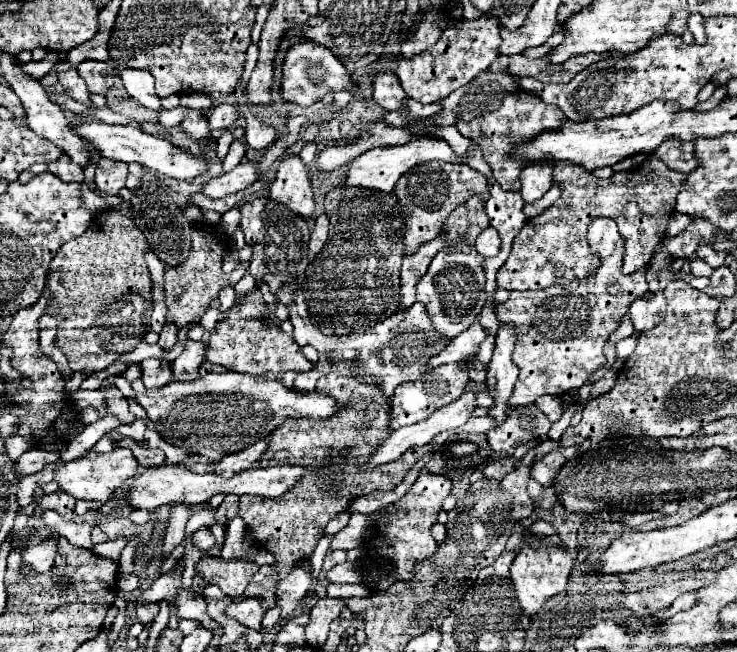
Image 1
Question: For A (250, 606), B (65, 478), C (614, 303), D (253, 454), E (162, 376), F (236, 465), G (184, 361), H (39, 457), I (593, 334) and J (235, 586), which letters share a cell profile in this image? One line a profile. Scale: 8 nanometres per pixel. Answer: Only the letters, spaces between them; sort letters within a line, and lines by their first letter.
A
B
C I
D F
E
G
H
J

